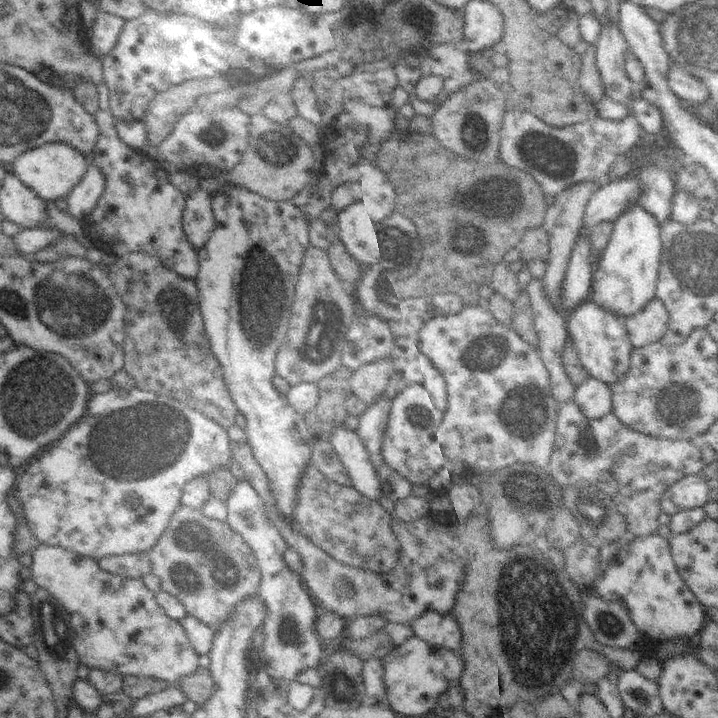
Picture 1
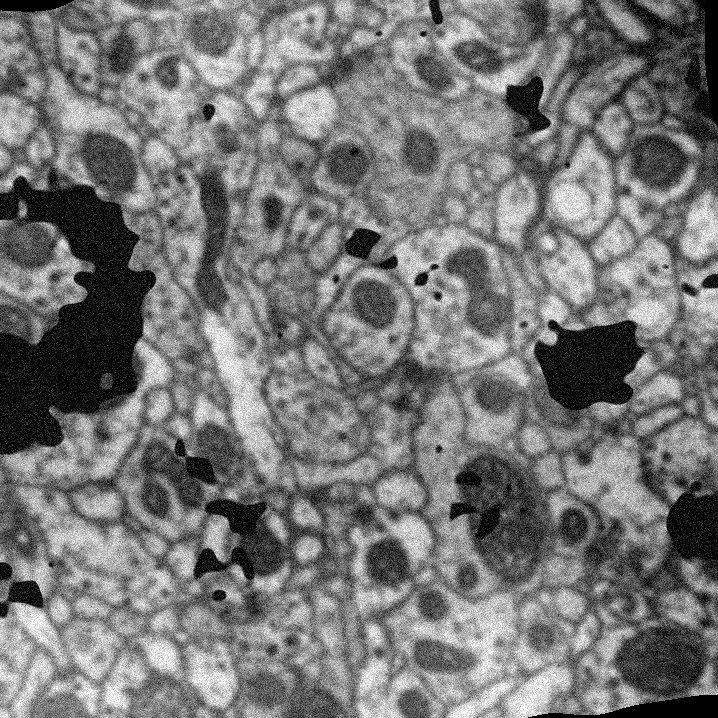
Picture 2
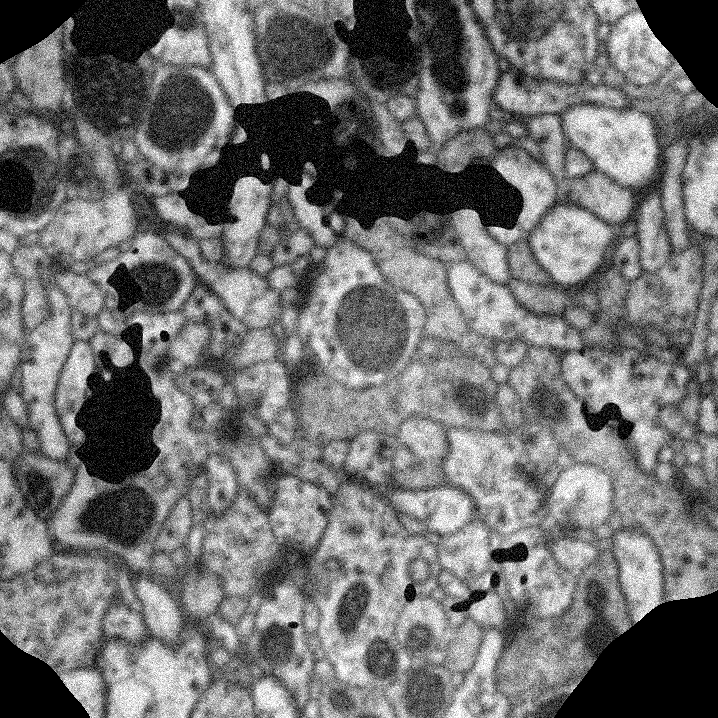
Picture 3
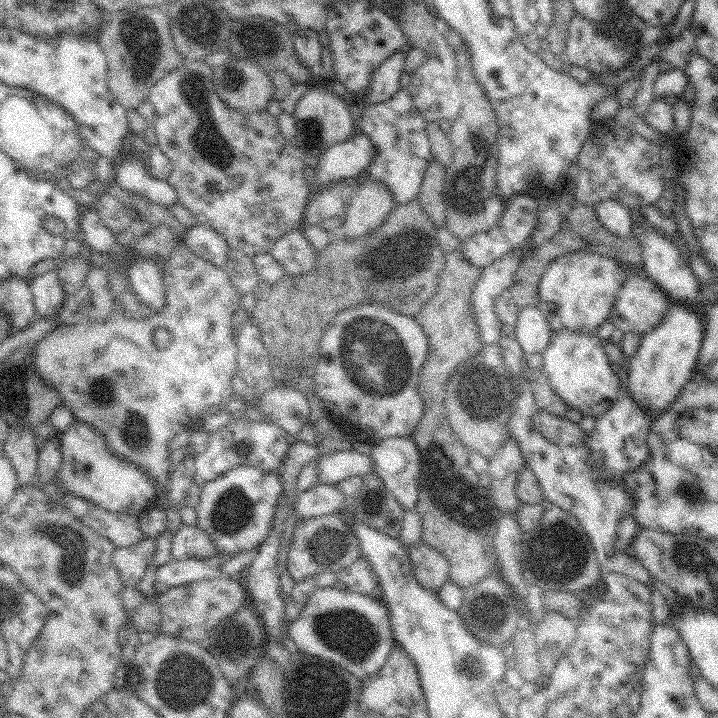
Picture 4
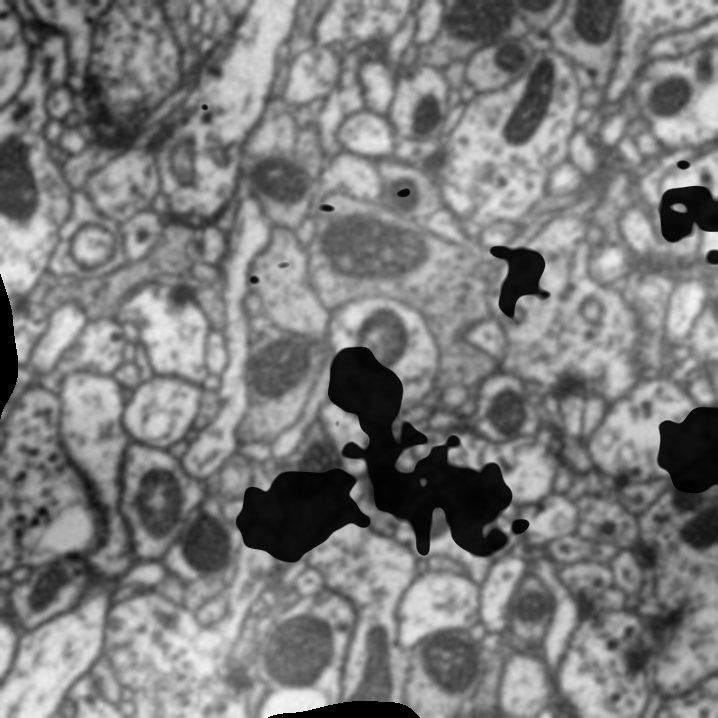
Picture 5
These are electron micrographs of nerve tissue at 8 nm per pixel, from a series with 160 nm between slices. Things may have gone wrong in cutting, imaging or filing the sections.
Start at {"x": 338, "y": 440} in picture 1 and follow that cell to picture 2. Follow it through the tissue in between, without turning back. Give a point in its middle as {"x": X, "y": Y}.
{"x": 317, "y": 361}

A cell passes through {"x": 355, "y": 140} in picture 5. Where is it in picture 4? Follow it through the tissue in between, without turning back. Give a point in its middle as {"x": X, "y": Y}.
{"x": 348, "y": 162}

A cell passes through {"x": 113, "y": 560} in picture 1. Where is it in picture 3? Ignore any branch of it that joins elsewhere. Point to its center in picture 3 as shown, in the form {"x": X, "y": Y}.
{"x": 77, "y": 373}

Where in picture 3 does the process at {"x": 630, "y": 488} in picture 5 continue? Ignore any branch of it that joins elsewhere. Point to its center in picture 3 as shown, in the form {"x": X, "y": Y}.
{"x": 47, "y": 344}

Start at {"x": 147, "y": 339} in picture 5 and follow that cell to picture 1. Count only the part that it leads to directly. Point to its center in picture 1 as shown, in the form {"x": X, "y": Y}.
{"x": 626, "y": 280}

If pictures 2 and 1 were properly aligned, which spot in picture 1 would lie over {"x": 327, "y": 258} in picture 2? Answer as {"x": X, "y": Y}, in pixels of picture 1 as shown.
{"x": 378, "y": 377}

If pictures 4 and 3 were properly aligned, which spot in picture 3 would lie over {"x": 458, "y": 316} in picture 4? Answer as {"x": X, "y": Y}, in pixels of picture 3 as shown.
{"x": 459, "y": 307}

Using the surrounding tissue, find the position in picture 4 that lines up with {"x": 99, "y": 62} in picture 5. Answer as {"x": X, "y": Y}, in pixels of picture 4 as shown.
{"x": 637, "y": 36}

